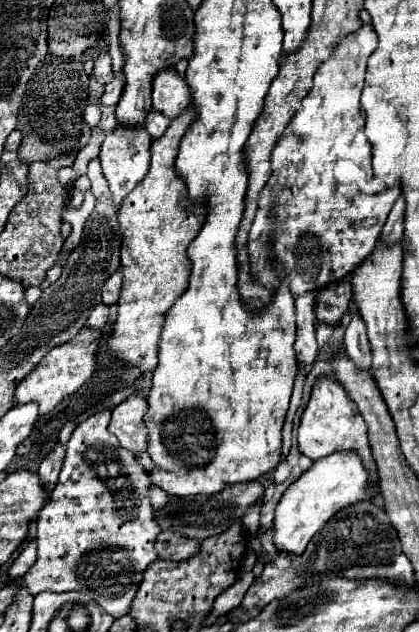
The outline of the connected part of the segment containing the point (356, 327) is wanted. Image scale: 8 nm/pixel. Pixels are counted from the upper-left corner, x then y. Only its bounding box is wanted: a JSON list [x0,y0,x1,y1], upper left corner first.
[343,305,371,371]

